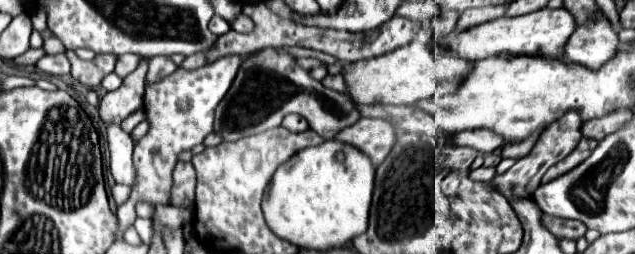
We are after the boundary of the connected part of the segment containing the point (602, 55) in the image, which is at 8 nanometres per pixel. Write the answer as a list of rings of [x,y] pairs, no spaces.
[[[605,18],[605,24],[593,24],[593,28],[577,28],[573,32],[573,38],[569,38],[569,48],[565,48],[565,60],[587,66],[589,70],[599,70],[603,64],[615,58],[617,52],[619,52],[617,32]]]

